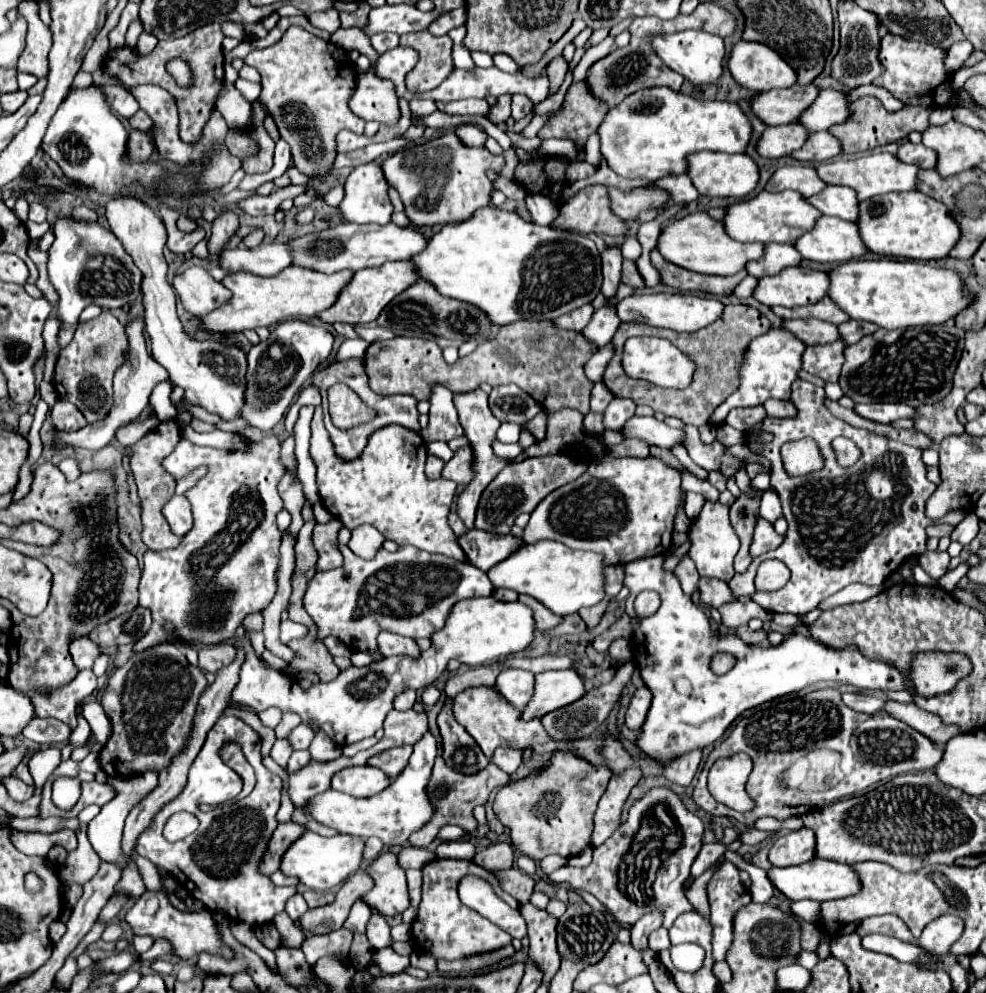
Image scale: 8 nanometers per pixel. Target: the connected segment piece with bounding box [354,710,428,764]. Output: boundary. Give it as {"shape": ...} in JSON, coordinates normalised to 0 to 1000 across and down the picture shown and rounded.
{"shape":[[[396,715],[396,719],[389,725],[389,743],[383,749],[379,749],[377,753],[363,757],[359,761],[359,767],[371,769],[375,761],[385,759],[387,755],[408,751],[408,749],[422,749],[428,743],[428,739],[432,737],[432,733],[434,733],[432,717]]]}

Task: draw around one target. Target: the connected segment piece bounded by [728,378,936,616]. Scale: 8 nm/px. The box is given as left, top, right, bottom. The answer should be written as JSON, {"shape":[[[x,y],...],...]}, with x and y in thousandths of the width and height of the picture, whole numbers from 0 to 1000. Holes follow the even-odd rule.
{"shape":[[[809,381],[803,389],[801,401],[809,417],[805,421],[775,423],[775,433],[781,433],[785,443],[775,451],[773,459],[783,465],[783,491],[791,499],[799,536],[787,554],[765,562],[757,576],[744,578],[742,584],[738,584],[738,590],[746,602],[761,600],[775,614],[785,618],[815,620],[836,602],[848,598],[860,588],[897,588],[917,564],[939,556],[937,532],[945,528],[945,524],[939,522],[938,506],[949,489],[939,481],[933,453],[903,443],[897,437],[858,427],[836,411],[836,399],[836,391]],[[852,439],[868,445],[874,453],[872,463],[862,471],[854,471],[844,453],[844,443]],[[811,441],[826,441],[836,453],[838,467],[834,477],[822,477],[817,481],[801,481],[797,477],[791,463],[791,449],[797,443]],[[925,510],[929,510],[929,514],[925,514]],[[777,562],[793,564],[801,572],[803,580],[795,592],[785,596],[767,594],[767,572]]]}

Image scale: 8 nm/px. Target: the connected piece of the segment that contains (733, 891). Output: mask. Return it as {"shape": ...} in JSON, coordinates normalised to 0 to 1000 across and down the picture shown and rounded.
{"shape":[[[736,864],[728,870],[718,892],[720,931],[722,931],[722,965],[734,967],[742,949],[742,922],[748,914],[761,908],[761,900],[755,896],[748,884],[748,874]]]}

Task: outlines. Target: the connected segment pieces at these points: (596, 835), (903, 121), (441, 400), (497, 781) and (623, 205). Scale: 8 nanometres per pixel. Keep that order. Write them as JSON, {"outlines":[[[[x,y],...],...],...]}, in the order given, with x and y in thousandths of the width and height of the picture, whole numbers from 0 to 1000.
{"outlines":[[[[643,773],[635,775],[629,781],[621,781],[613,802],[606,808],[606,816],[602,820],[602,838],[600,838],[600,852],[609,852],[621,838],[629,832],[629,816],[633,806],[637,804],[639,796],[647,788],[651,779]]],[[[872,99],[868,103],[864,103],[862,107],[864,107],[862,121],[846,125],[842,129],[842,135],[846,135],[854,143],[856,155],[886,151],[890,147],[899,147],[903,143],[917,141],[927,131],[937,133],[943,127],[943,111],[937,107],[917,107],[911,113],[899,113],[899,109],[892,107],[892,103],[888,99]]],[[[440,389],[438,401],[436,401],[436,421],[434,429],[426,433],[426,439],[430,445],[440,445],[440,443],[458,443],[462,439],[469,439],[469,429],[465,427],[465,417],[460,413],[458,405],[458,395],[448,389]]],[[[448,761],[442,763],[440,767],[440,773],[438,773],[438,781],[432,790],[432,798],[434,798],[434,804],[436,804],[436,810],[440,812],[440,824],[436,824],[436,828],[432,830],[423,838],[419,839],[414,849],[422,853],[432,854],[436,852],[436,848],[440,846],[440,842],[444,840],[446,832],[450,830],[462,830],[471,836],[471,844],[475,844],[479,838],[485,836],[485,828],[481,824],[481,814],[487,812],[487,810],[493,810],[495,808],[495,802],[497,798],[507,792],[507,790],[513,790],[517,785],[517,781],[509,775],[505,775],[505,771],[501,769],[495,769],[489,777],[481,779],[481,781],[471,781],[471,779],[465,779],[460,777],[458,773],[454,773],[448,765]]],[[[617,187],[617,197],[619,197],[619,209],[621,213],[631,220],[633,224],[643,224],[645,218],[659,209],[659,207],[671,207],[675,203],[675,195],[671,191],[663,189],[643,189],[639,193],[633,193],[629,189]]]]}

